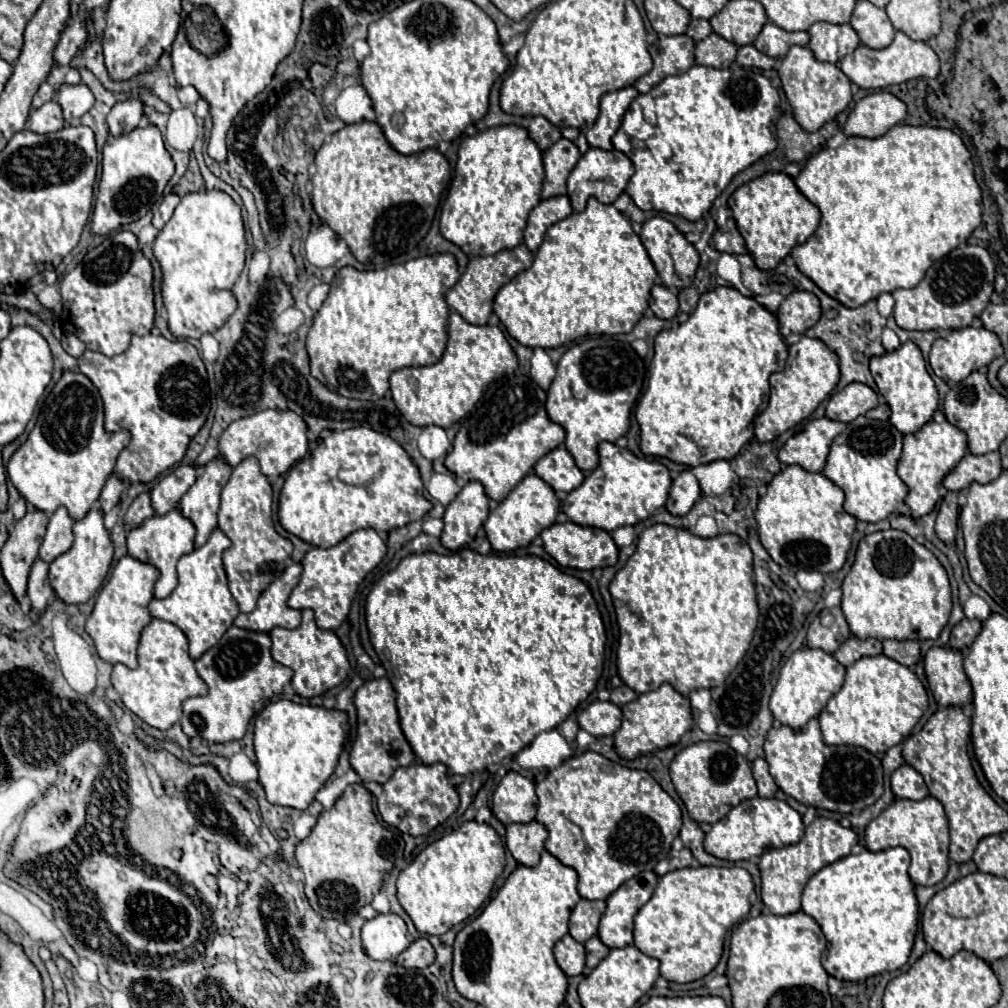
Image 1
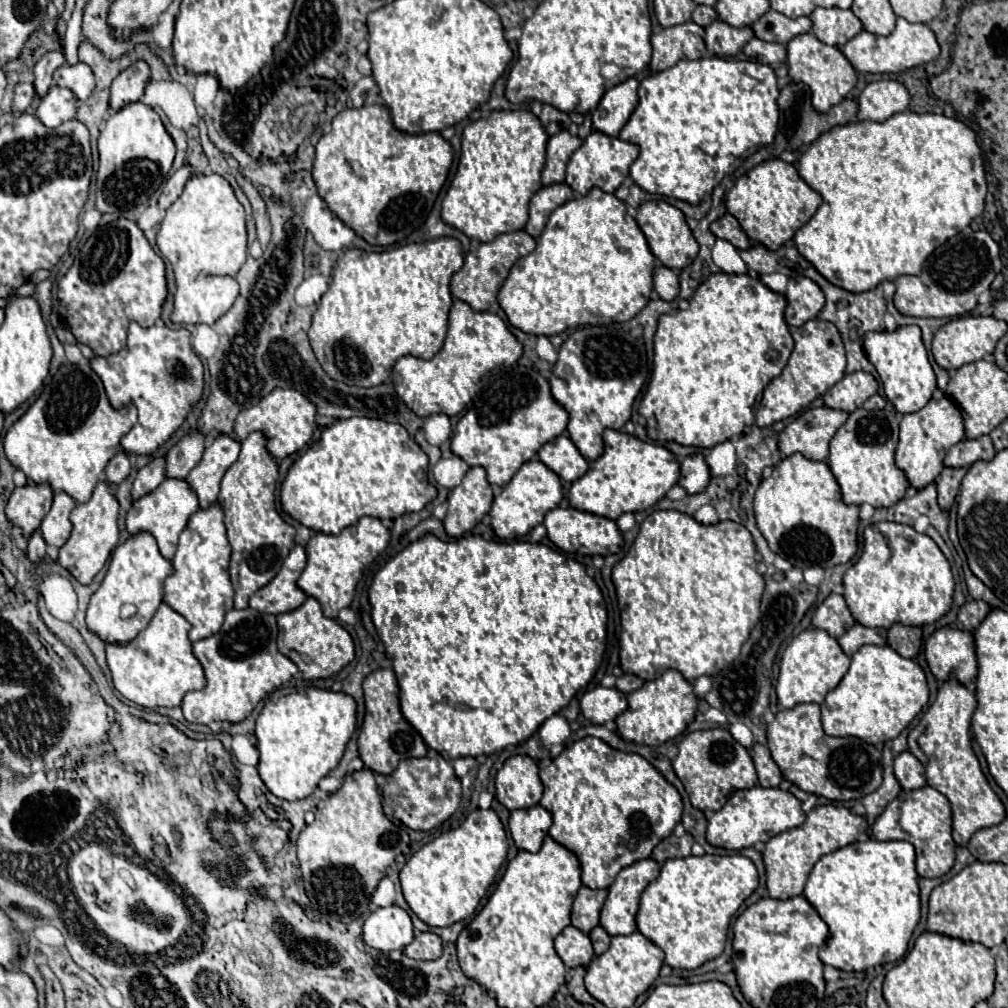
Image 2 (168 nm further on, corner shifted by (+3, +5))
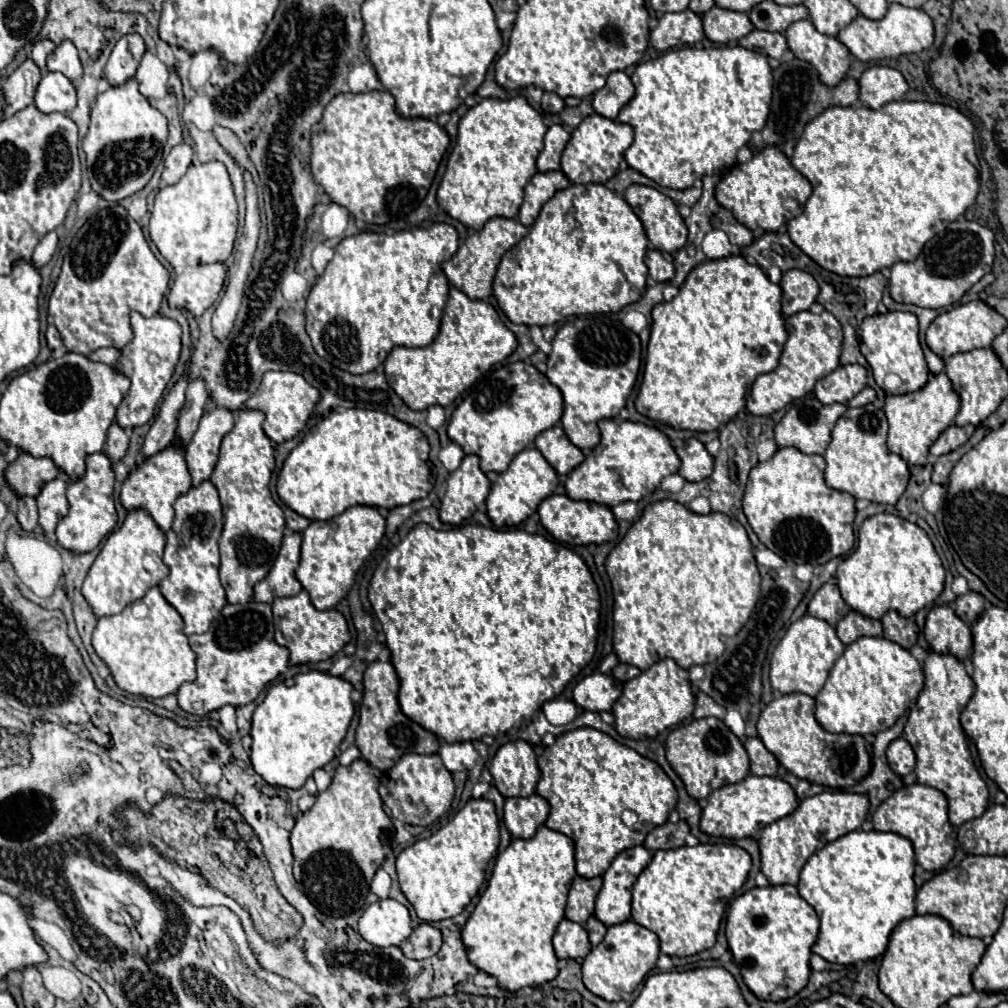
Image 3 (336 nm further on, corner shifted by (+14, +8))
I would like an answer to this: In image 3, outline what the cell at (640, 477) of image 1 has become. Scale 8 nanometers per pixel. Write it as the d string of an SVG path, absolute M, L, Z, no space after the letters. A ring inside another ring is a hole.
M601 420L601 442L593 452L567 476L565 488L567 496L573 500L597 502L609 508L627 502L641 500L651 494L659 482L675 474L681 466L681 460L671 446L671 440L655 426L629 420Z

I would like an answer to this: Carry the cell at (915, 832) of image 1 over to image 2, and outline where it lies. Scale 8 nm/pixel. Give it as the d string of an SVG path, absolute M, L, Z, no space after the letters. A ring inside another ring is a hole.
M922 787L916 791L902 791L882 815L876 817L872 825L872 839L876 841L890 841L890 839L904 839L914 845L916 849L916 873L920 877L942 877L954 865L954 841L952 841L952 811L948 799L932 789Z

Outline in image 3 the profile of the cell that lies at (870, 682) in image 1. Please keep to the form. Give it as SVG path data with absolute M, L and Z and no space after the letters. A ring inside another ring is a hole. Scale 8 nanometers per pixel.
M863 636L849 644L835 662L823 690L817 694L815 718L827 732L877 734L895 724L923 690L923 670L917 658L883 636Z

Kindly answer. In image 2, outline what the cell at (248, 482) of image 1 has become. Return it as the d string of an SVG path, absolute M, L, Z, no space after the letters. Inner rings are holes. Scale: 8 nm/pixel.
M250 433L242 443L236 463L226 471L220 483L218 503L224 509L224 525L232 547L230 581L234 587L234 607L246 609L248 599L264 587L282 567L284 557L294 547L294 527L284 523L274 507L274 487L278 481L278 467L266 451L262 433Z

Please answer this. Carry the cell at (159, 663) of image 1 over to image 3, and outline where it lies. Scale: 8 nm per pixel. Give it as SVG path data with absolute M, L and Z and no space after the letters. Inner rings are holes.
M159 586L125 606L121 614L101 616L93 632L93 648L107 662L117 686L137 696L163 698L177 692L183 682L195 680L195 652L183 632L183 618L163 598Z

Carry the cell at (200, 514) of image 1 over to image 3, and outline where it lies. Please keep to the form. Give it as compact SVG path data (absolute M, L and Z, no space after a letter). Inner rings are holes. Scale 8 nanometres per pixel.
M213 408L205 412L197 432L193 434L191 442L187 444L187 466L193 478L193 484L201 484L207 480L217 464L219 446L225 432L231 432L235 424L235 414L227 408Z

